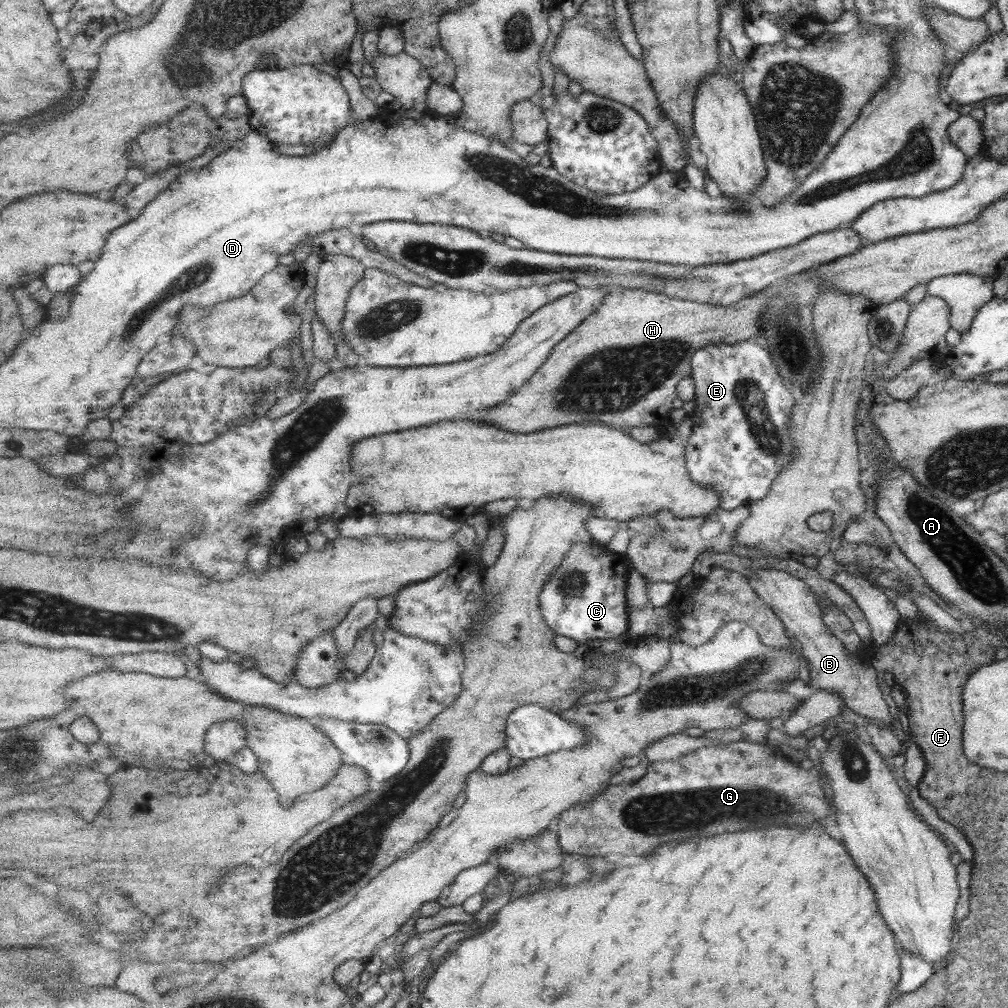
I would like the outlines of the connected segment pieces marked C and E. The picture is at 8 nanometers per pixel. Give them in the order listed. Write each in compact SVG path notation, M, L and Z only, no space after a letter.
M576 543L543 590L543 616L547 618L547 624L557 634L569 636L580 645L595 638L615 640L626 634L630 629L626 593L630 568L627 553L609 551L607 546Z
M751 339L746 341L734 342L733 344L710 344L699 349L692 358L692 377L696 384L696 403L694 417L694 434L689 438L689 444L685 445L685 464L689 469L689 476L695 482L701 483L702 486L710 486L712 490L718 491L718 498L721 498L721 505L718 508L733 510L738 506L748 506L754 501L761 500L769 490L771 481L789 461L794 450L792 442L788 435L787 425L789 425L789 415L791 407L793 407L793 398L790 396L789 387L785 380L779 376L775 364L769 356L768 350L765 350L761 344L754 343Z

